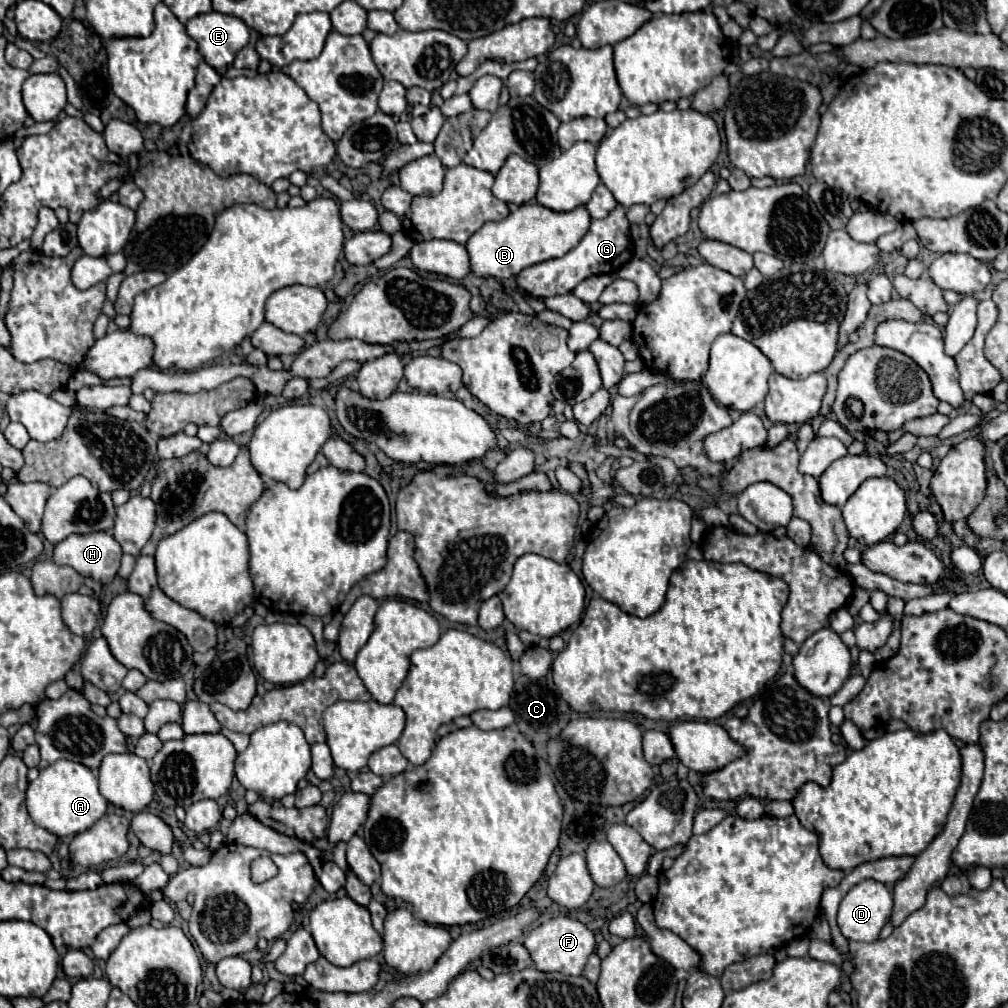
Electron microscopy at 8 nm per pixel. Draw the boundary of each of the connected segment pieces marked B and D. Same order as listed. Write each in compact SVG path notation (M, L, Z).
M538 202L522 204L510 212L508 218L502 222L488 222L468 240L466 248L472 262L472 272L476 276L494 276L504 280L516 276L526 266L562 258L582 240L590 228L590 222L592 218L584 206L578 206L570 212L554 212Z
M864 880L840 902L838 926L848 940L874 942L892 914L892 894L882 882Z

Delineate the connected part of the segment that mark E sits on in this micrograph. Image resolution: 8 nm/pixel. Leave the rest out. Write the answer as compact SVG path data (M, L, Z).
M216 10L194 16L186 30L198 42L204 60L216 70L228 68L250 40L250 30L240 18Z

